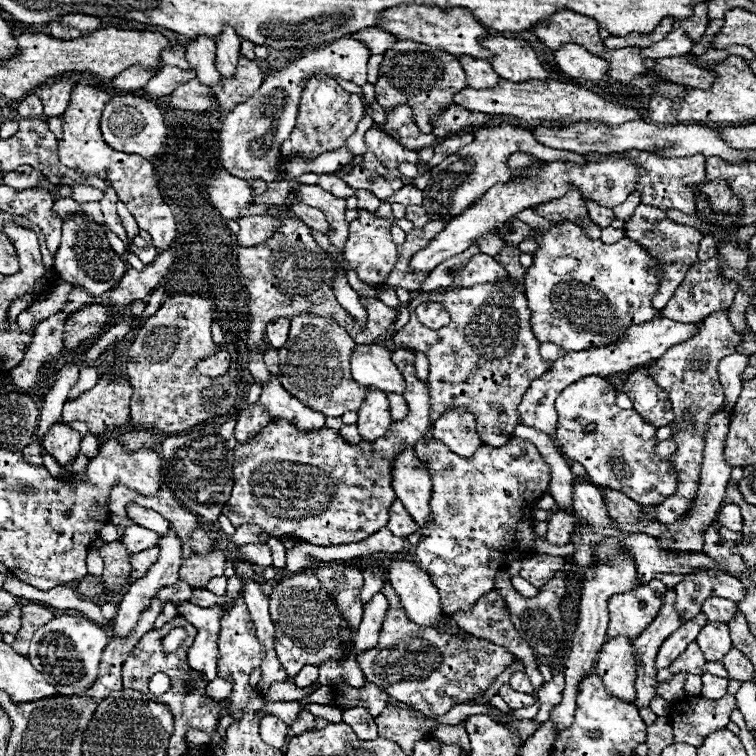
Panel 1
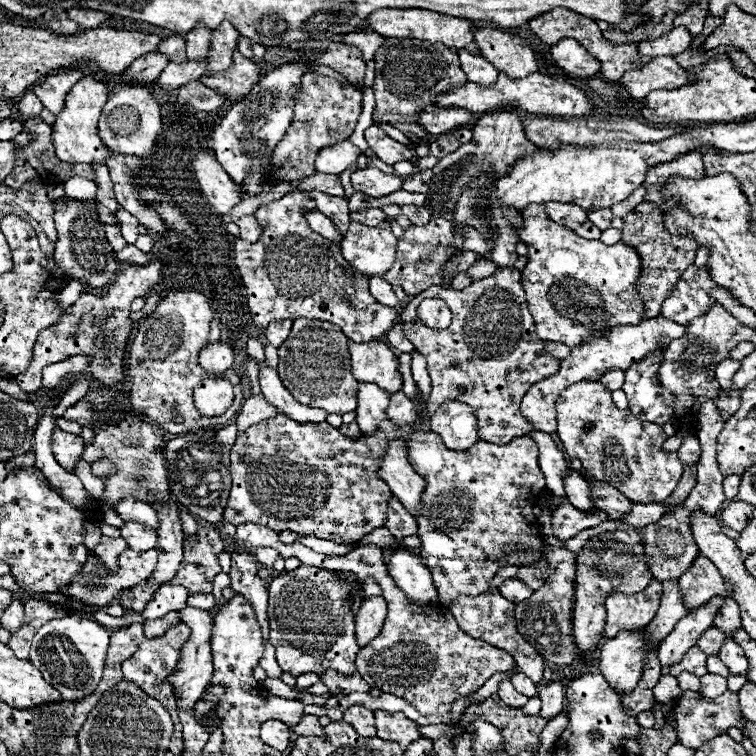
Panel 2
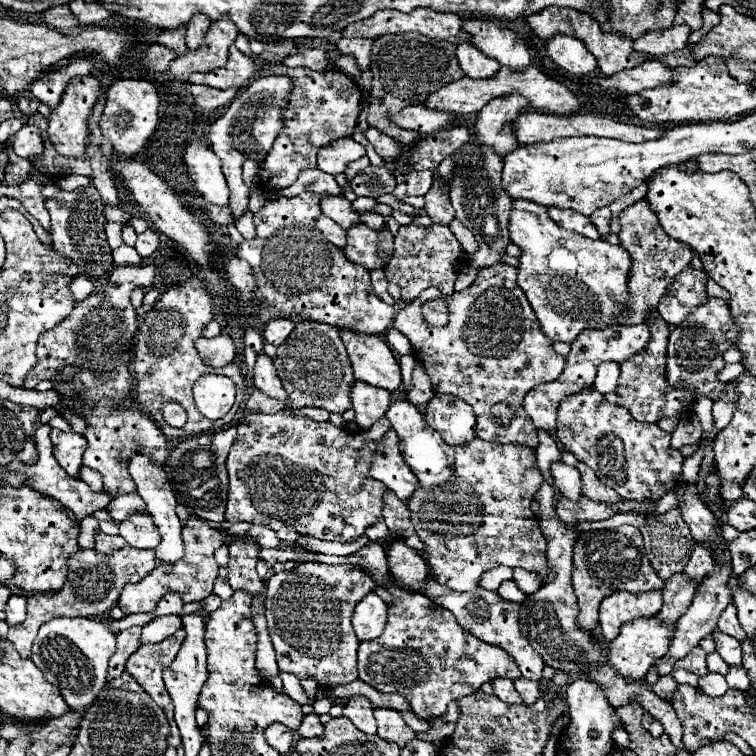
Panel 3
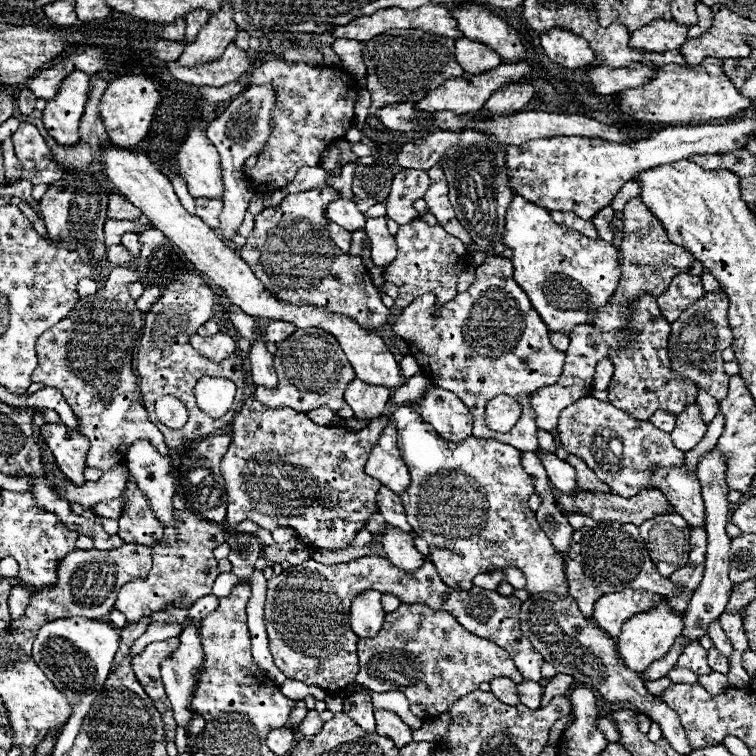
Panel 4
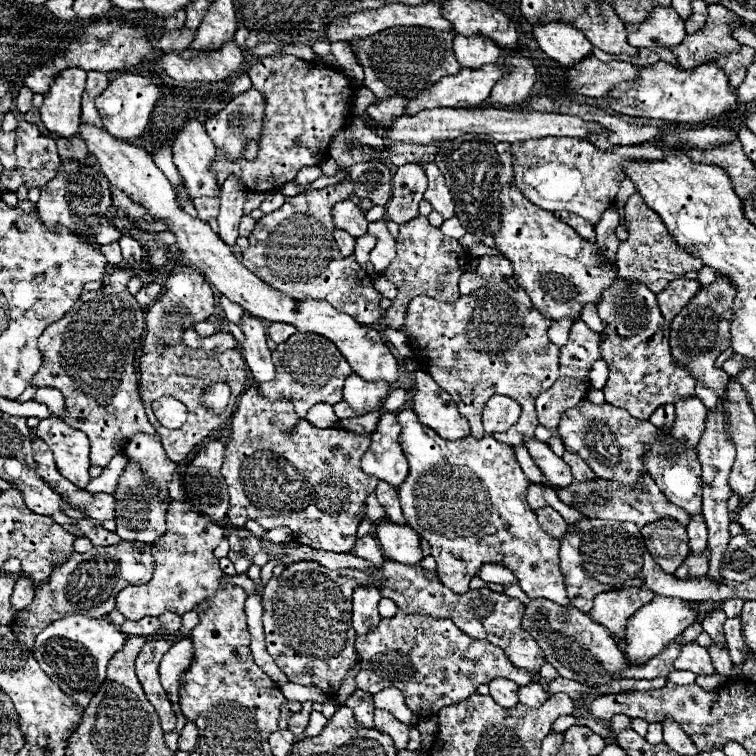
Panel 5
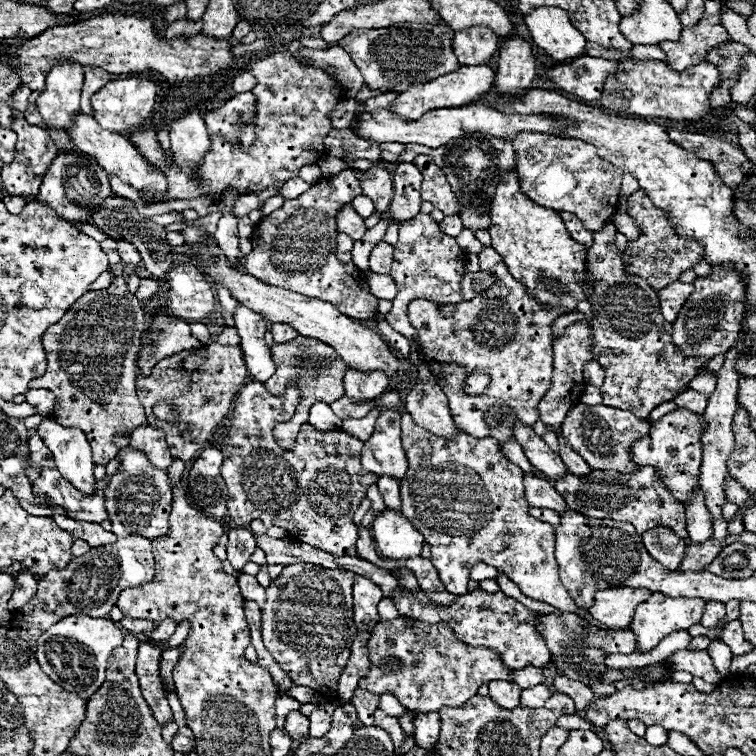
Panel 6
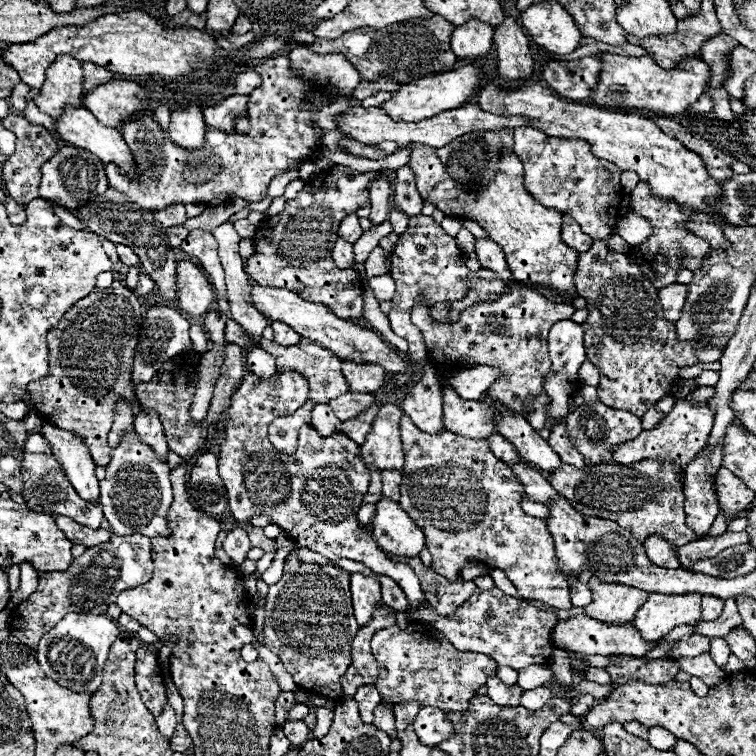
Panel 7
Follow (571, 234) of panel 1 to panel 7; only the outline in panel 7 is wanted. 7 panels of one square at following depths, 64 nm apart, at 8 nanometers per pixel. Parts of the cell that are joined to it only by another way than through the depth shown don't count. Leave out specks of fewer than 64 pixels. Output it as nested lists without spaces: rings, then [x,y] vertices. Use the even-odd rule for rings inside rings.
[[[408,144],[408,148],[410,160],[406,166],[410,166],[414,172],[418,192],[426,202],[432,202],[446,216],[470,218],[478,222],[488,232],[488,236],[502,246],[508,268],[516,280],[524,284],[552,284],[552,288],[558,288],[558,292],[564,296],[576,298],[574,268],[578,262],[578,252],[560,240],[562,216],[552,208],[544,208],[526,192],[524,168],[514,152],[506,150],[500,154],[500,168],[484,188],[468,190],[448,174],[448,166],[438,158],[436,148],[426,144]]]

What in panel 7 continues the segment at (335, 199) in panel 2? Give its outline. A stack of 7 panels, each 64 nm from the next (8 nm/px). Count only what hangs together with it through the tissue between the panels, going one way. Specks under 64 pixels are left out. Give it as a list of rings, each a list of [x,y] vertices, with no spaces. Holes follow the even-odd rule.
[[[350,214],[348,218],[342,220],[340,230],[338,230],[338,236],[344,238],[344,240],[348,240],[350,244],[354,244],[354,242],[362,236],[362,232],[364,232],[364,230],[362,230],[360,224],[358,224],[358,216],[356,216],[356,214]]]

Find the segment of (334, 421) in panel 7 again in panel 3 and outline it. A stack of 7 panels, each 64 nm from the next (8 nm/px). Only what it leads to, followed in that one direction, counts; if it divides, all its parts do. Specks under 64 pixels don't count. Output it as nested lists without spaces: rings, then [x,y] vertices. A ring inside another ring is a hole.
[[[300,408],[294,412],[300,416],[310,416],[316,422],[328,422],[328,418],[330,418],[330,412],[326,412],[324,408]]]

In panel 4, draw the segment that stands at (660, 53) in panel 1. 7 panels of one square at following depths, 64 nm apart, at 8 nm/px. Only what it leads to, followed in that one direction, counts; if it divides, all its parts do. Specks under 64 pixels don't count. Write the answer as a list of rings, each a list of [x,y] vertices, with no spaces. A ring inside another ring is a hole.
[[[656,18],[652,24],[646,24],[634,32],[630,32],[630,46],[638,50],[676,50],[688,38],[688,26],[678,24],[674,20]]]

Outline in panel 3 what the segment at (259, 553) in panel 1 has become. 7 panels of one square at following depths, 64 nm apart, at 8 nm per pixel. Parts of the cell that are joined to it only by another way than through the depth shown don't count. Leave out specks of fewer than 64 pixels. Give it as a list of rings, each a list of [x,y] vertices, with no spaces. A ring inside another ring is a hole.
[[[287,547],[285,549],[278,548],[262,548],[260,550],[260,558],[268,564],[268,566],[272,566],[274,562],[286,562],[286,561],[294,561],[298,563],[305,562],[304,557],[300,557],[300,559],[293,553],[293,549]],[[289,559],[289,560],[286,560]]]

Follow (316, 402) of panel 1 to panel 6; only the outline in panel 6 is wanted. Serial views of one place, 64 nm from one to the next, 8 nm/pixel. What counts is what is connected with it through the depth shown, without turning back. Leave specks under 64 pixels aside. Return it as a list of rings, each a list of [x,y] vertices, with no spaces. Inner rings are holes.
[[[298,336],[298,340],[294,340],[294,344],[274,344],[274,346],[270,346],[270,352],[272,352],[272,358],[276,362],[276,372],[270,380],[266,380],[266,388],[272,394],[278,394],[278,392],[284,392],[284,388],[288,386],[290,380],[296,380],[300,390],[302,390],[302,400],[296,408],[296,414],[288,422],[282,422],[282,424],[274,426],[274,438],[276,438],[278,446],[284,448],[284,450],[292,450],[294,440],[300,432],[300,426],[308,422],[310,406],[316,404],[316,402],[332,404],[334,400],[344,396],[346,364],[334,352],[334,348],[330,348],[328,344],[322,344],[320,340],[310,340],[306,336]]]

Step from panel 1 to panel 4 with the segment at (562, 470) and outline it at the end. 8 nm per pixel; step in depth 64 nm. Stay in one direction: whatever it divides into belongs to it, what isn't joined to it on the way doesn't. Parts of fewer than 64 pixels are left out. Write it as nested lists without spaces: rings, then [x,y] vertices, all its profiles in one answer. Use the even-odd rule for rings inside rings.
[[[538,428],[538,442],[540,442],[540,448],[542,450],[548,450],[548,452],[554,452],[556,450],[556,442],[554,442],[554,436],[542,428]]]

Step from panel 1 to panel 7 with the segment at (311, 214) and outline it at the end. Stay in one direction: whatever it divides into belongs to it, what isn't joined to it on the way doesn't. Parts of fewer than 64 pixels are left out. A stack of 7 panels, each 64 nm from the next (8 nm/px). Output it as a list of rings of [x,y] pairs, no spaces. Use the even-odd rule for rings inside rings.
[[[338,238],[332,250],[332,258],[338,268],[352,268],[354,266],[354,248],[350,246],[350,242]]]

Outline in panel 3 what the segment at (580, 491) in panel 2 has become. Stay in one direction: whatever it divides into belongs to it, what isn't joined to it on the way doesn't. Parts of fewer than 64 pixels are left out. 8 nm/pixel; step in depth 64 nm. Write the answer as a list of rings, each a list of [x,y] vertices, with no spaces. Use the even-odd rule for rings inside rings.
[[[564,462],[550,464],[550,474],[554,478],[554,486],[558,492],[570,500],[578,500],[582,496],[582,482],[578,476],[578,470],[574,466],[568,466]]]

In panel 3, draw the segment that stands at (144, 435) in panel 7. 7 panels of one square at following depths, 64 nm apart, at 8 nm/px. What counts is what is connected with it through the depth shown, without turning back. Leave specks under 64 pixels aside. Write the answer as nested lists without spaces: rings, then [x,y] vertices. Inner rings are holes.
[[[138,450],[138,452],[134,452],[134,454],[130,456],[128,472],[130,472],[132,480],[136,482],[138,494],[140,494],[142,500],[146,502],[146,508],[148,508],[150,516],[154,518],[154,522],[156,522],[160,534],[162,534],[162,544],[156,548],[156,556],[158,556],[160,560],[164,560],[166,564],[172,564],[172,562],[180,560],[180,558],[182,558],[182,548],[184,548],[184,546],[182,546],[182,536],[180,536],[182,526],[180,526],[180,520],[178,520],[178,516],[176,516],[176,512],[174,512],[174,508],[176,508],[176,498],[174,498],[174,492],[172,492],[172,488],[170,488],[170,484],[168,484],[168,474],[166,474],[164,466],[156,466],[150,454],[144,454],[144,452]]]

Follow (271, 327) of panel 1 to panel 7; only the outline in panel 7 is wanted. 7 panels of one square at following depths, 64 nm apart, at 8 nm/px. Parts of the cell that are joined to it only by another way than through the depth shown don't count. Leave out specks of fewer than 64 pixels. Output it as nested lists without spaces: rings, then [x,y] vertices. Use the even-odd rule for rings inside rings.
[[[272,322],[272,328],[274,328],[274,342],[278,342],[282,346],[294,346],[302,338],[302,336],[298,336],[298,332],[294,332],[290,326],[286,326],[282,322]]]

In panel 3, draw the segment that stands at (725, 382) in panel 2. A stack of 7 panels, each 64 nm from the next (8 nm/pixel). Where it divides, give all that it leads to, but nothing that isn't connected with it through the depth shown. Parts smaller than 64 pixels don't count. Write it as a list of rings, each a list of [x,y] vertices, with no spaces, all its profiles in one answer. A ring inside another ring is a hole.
[[[736,362],[736,364],[726,364],[724,368],[722,368],[722,374],[720,374],[720,380],[722,382],[730,382],[732,378],[736,378],[736,376],[740,376],[742,374],[742,366]]]

